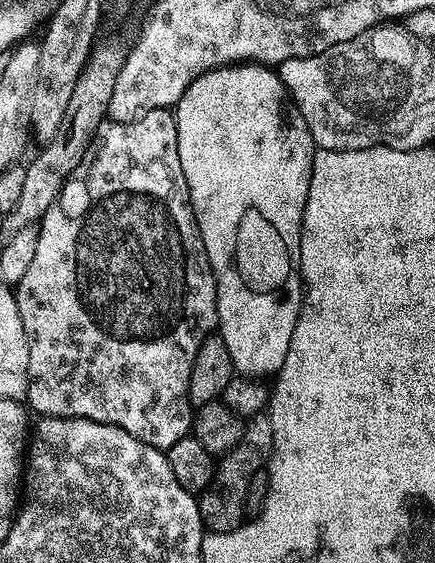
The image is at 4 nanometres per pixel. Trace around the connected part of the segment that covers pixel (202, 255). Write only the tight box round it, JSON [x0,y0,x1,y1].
[16,109,218,449]

